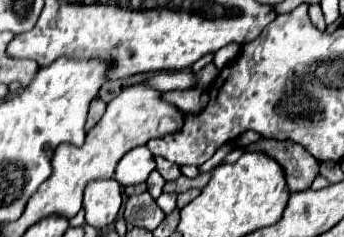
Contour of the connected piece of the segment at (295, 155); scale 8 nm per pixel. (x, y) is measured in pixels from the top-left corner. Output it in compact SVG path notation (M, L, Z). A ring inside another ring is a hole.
M260 139L256 143L244 147L245 151L264 151L272 153L276 161L284 167L290 191L302 191L308 189L314 177L318 175L318 161L304 151L302 145L296 145L292 141L276 141L276 139Z

